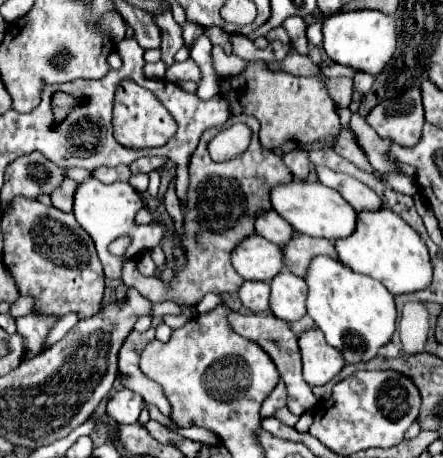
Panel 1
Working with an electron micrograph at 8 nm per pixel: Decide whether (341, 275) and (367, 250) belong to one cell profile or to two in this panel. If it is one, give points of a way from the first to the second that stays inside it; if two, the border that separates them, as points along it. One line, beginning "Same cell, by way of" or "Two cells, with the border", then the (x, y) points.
Two cells, with the border (338, 259), (343, 264), (350, 266), (351, 270), (379, 280), (394, 295)

